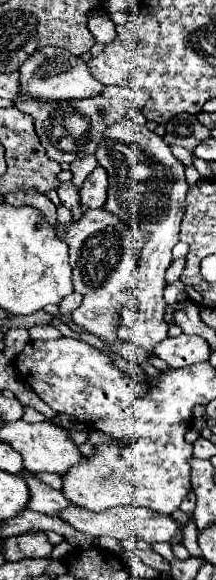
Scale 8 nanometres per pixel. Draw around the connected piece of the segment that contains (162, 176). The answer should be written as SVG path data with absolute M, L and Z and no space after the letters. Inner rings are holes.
M121 119L117 121L117 125L109 125L109 129L105 131L105 137L99 141L95 157L99 161L99 165L107 171L109 175L109 197L105 203L105 209L117 217L121 217L129 227L139 227L141 231L151 233L147 245L139 251L139 267L137 267L137 287L139 291L135 293L135 297L139 299L141 311L139 311L139 319L137 323L129 329L129 327L119 327L119 337L123 341L135 343L139 347L143 347L149 355L153 353L153 349L167 337L167 321L163 319L165 315L165 307L167 303L163 301L163 289L165 289L165 271L171 265L171 251L179 241L179 225L185 213L185 193L187 193L187 183L185 183L185 169L183 165L173 157L169 145L153 131L147 129L147 125L137 125L131 119Z

